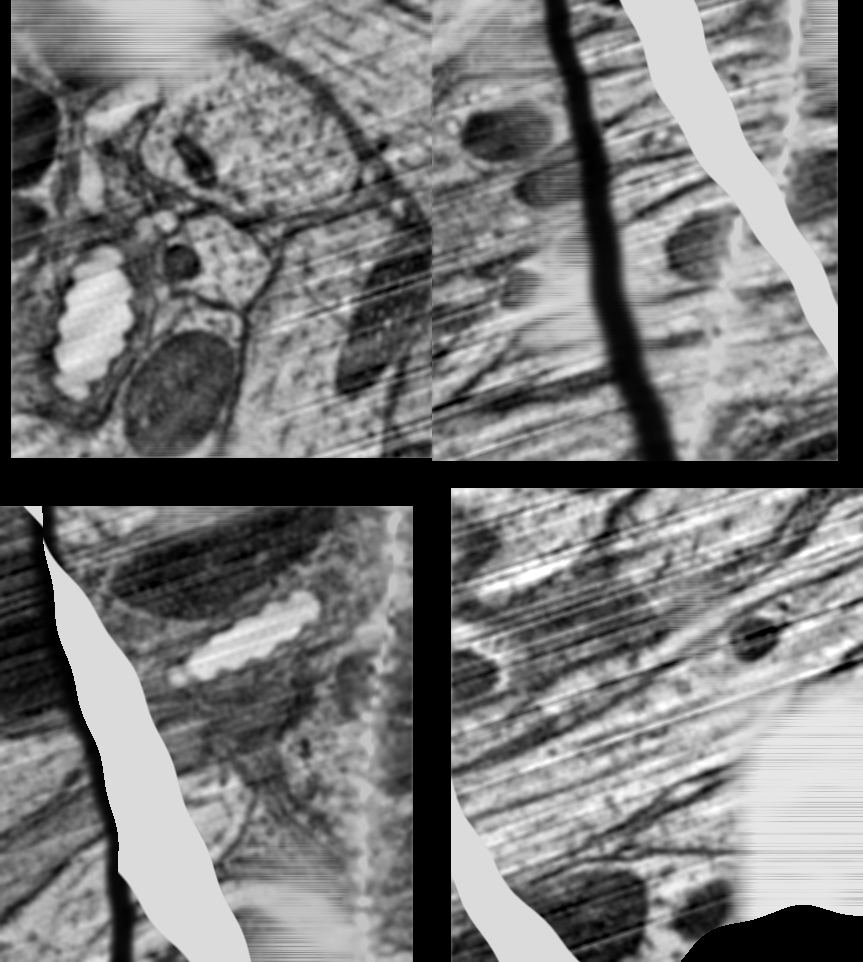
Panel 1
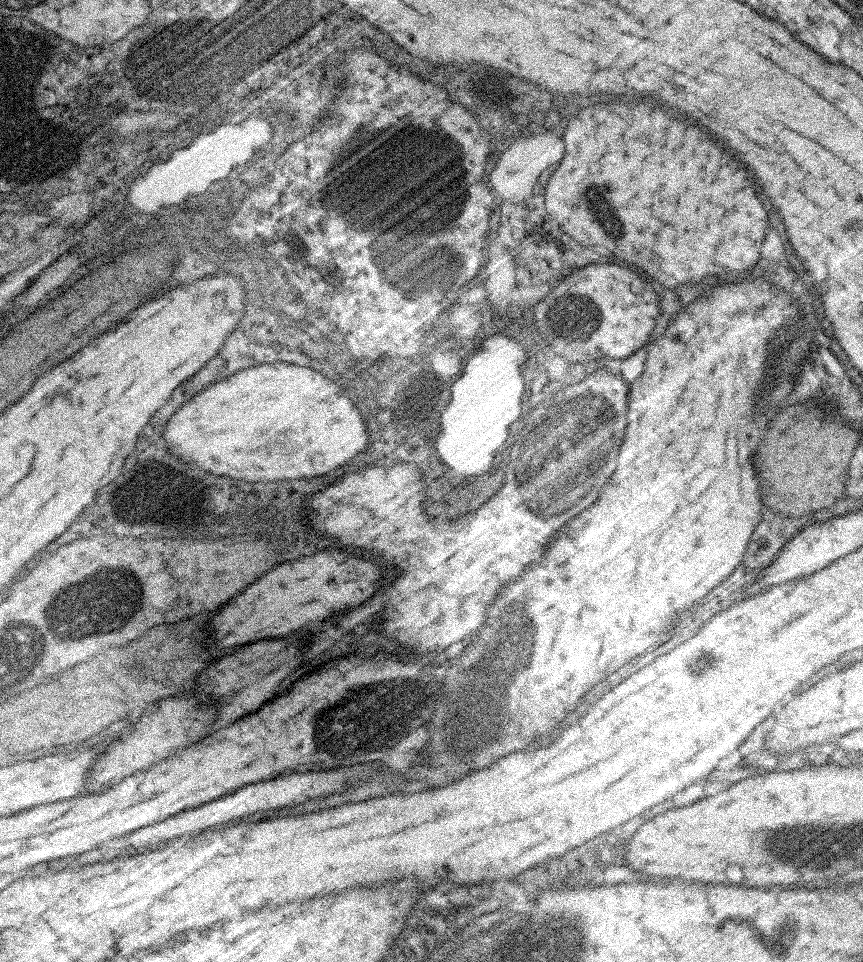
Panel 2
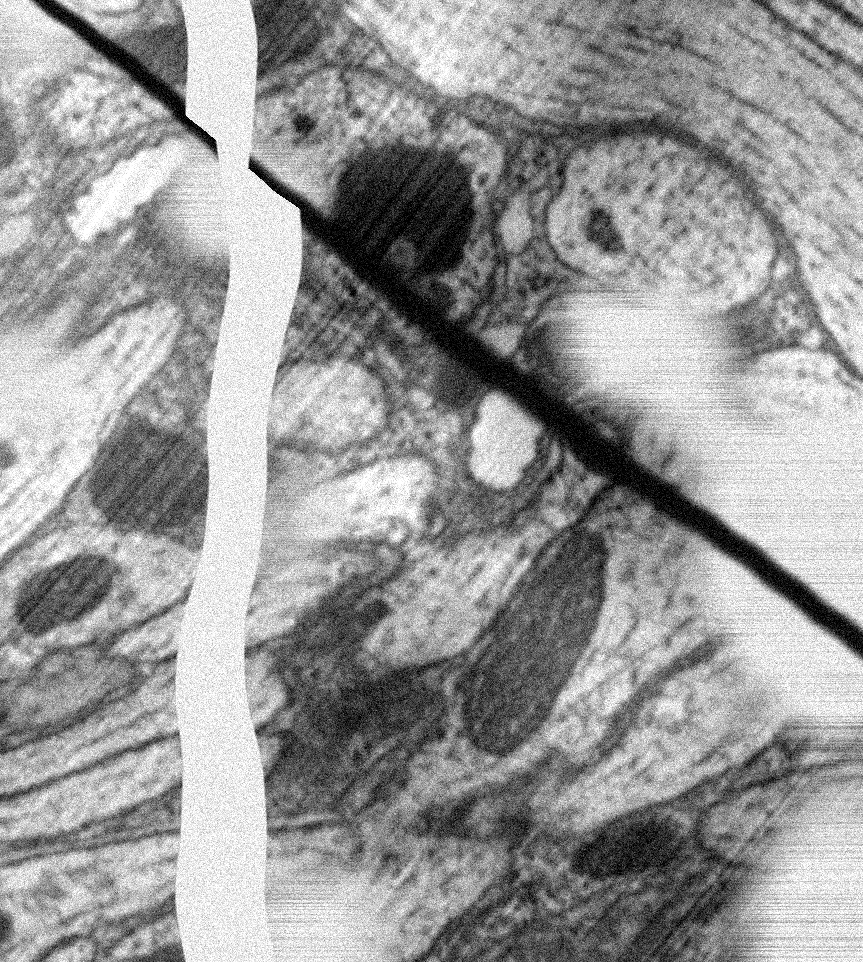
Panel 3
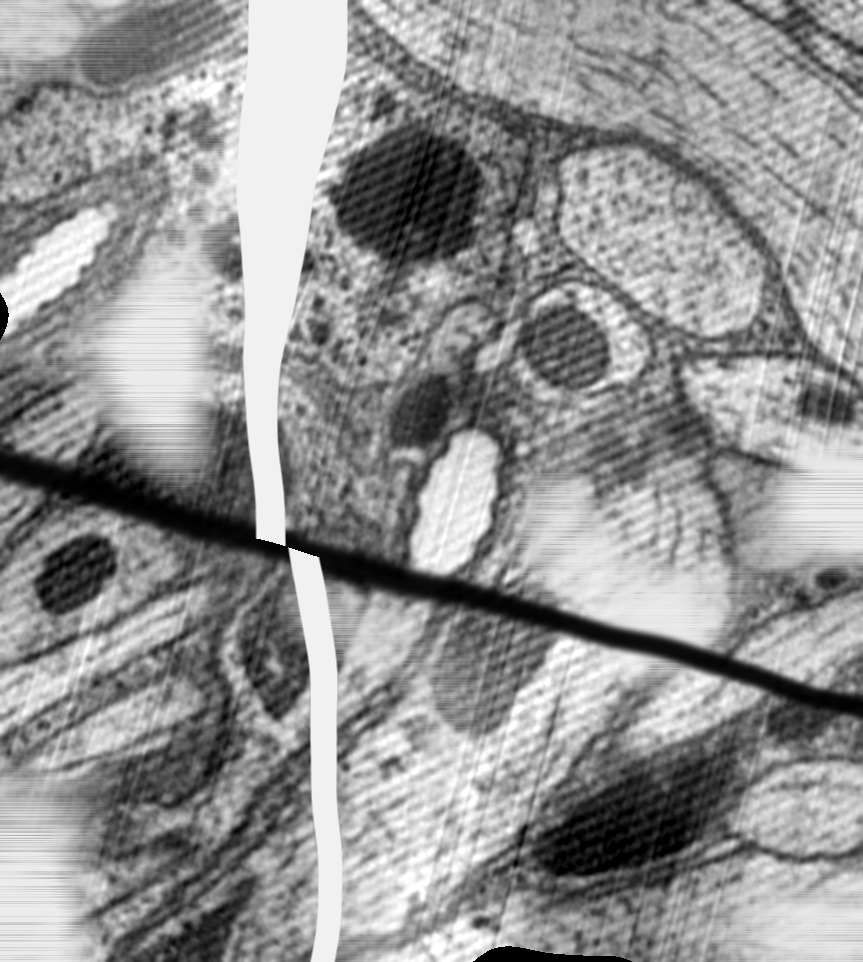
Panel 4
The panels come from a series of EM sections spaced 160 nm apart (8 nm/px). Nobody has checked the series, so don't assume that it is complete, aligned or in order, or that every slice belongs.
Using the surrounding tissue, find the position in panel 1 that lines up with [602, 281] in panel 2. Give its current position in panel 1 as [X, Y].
[193, 235]

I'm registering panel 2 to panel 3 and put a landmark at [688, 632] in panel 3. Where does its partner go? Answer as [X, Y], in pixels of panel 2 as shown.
[630, 654]

